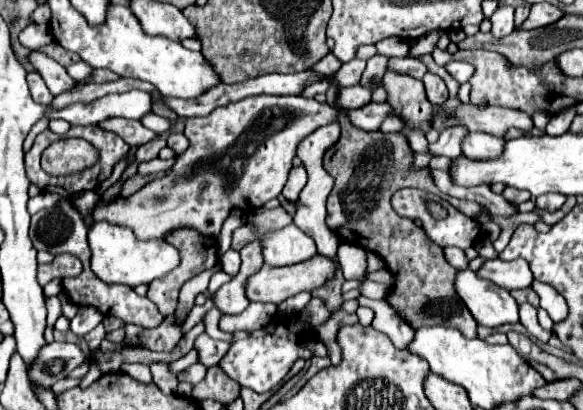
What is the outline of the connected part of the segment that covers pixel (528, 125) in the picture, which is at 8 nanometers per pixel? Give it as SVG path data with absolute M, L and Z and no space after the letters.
M462 104L456 114L452 118L444 118L438 110L434 110L434 128L438 132L442 132L444 128L452 126L452 124L466 124L466 128L470 132L486 132L498 138L504 138L504 134L510 128L518 128L524 134L530 134L530 130L534 128L532 118L516 108L502 108L502 106L488 106L484 110L472 106L472 104Z

